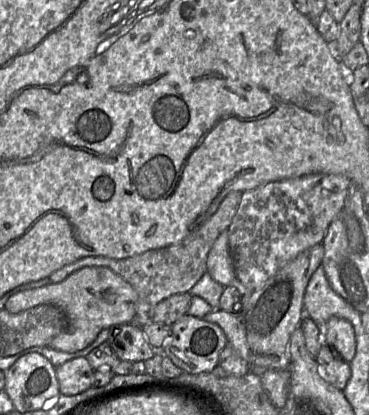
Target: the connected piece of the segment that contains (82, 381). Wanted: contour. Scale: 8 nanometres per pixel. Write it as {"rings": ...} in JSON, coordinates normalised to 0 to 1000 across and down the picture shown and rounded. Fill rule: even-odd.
{"rings":[[[230,860],[192,865],[152,884],[160,947],[201,954],[252,933],[255,896]]]}

